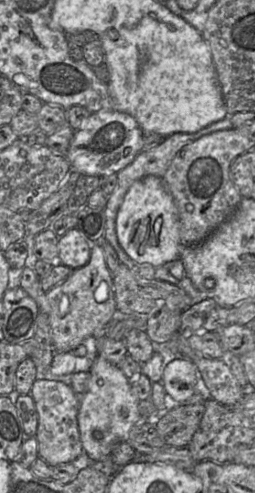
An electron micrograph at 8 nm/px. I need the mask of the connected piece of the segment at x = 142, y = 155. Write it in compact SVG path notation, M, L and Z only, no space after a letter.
M227 115L224 119L221 121L215 122L200 131L192 134L187 134L187 133L175 133L169 137L166 137L166 139L163 141L163 143L159 144L158 146L147 150L147 151L140 151L136 158L124 169L119 171L117 175L117 185L114 189L114 191L109 195L108 197L108 202L106 207L104 208L104 214L105 214L105 223L106 223L106 228L105 228L105 233L104 233L104 238L105 240L111 244L111 246L114 248L116 251L118 258L120 262L124 265L126 265L132 272L137 273L136 267L138 265L131 259L129 258L125 253L122 252L119 246L118 238L117 238L117 233L116 233L116 217L118 214L118 210L120 206L123 203L124 197L131 187L131 185L139 180L142 179L146 176L152 175L156 176L158 178L163 178L170 167L173 159L175 158L176 154L180 149L182 149L184 146L188 145L189 143L201 138L204 135L211 134L216 131L220 130L228 130L233 128L232 122L231 122L231 115Z

